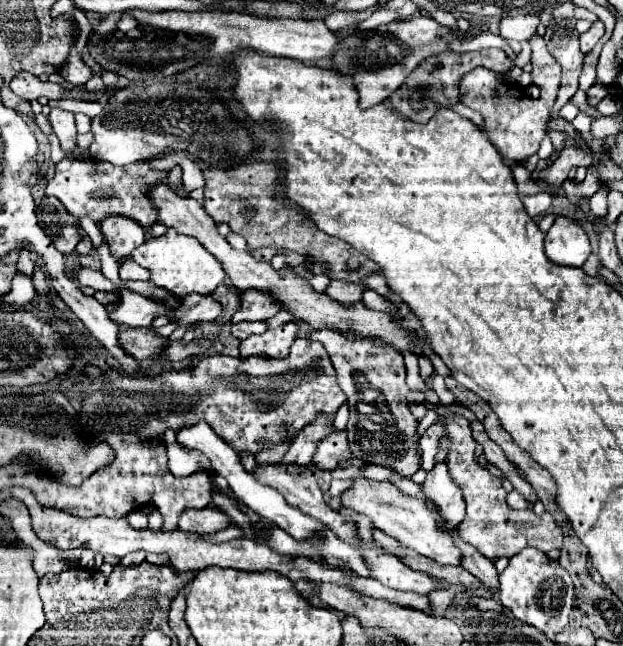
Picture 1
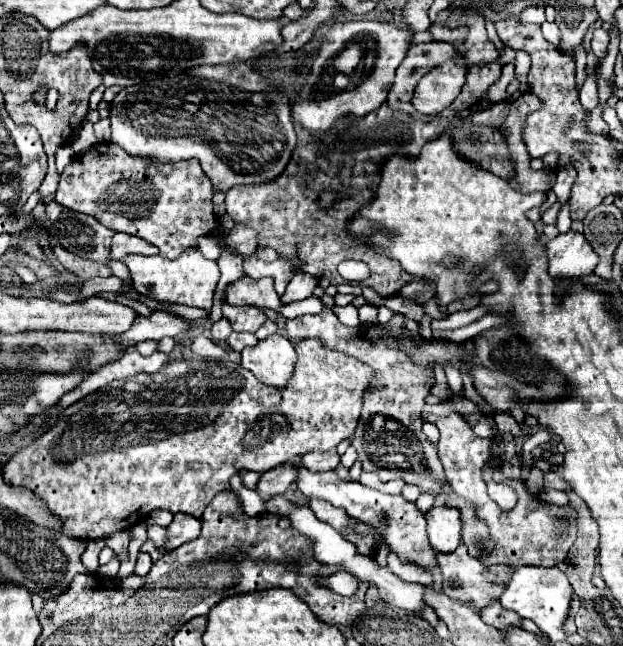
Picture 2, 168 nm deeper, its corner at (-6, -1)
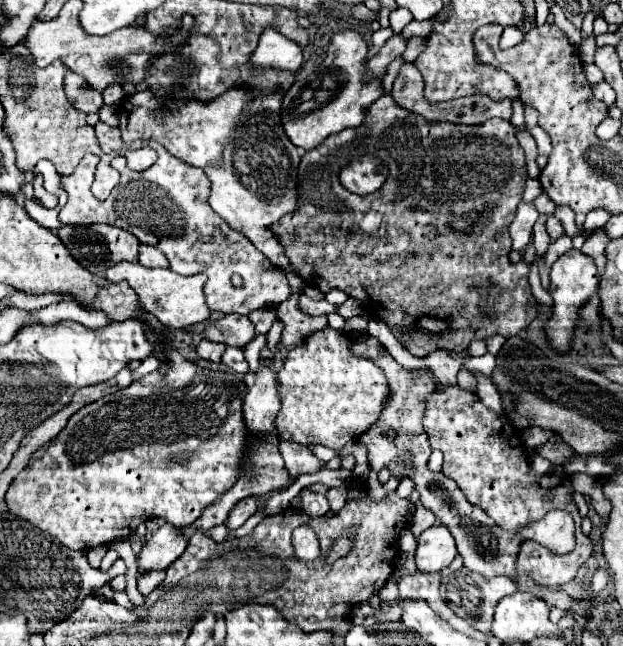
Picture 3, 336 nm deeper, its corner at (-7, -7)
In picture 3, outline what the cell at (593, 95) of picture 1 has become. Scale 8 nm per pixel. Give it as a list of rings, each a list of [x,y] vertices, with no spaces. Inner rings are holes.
[[[554,215],[548,217],[548,221],[546,221],[546,231],[548,231],[548,235],[550,235],[552,239],[558,239],[558,237],[564,235],[564,227],[562,227],[560,219],[554,217]]]

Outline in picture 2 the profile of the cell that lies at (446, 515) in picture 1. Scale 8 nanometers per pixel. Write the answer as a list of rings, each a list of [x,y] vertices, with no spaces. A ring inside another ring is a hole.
[[[431,507],[425,513],[433,551],[451,553],[461,543],[461,513],[455,507]]]

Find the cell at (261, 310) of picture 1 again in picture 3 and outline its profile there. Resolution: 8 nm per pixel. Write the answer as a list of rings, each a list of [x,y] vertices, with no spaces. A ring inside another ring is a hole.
[[[230,313],[206,325],[202,331],[202,337],[214,343],[230,345],[230,347],[246,347],[254,337],[254,325],[250,323],[248,317]]]

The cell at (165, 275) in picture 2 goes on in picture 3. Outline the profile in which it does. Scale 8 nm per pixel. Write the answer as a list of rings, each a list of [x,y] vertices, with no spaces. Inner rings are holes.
[[[122,261],[118,265],[112,265],[106,271],[106,279],[110,283],[126,281],[138,293],[142,307],[168,329],[188,329],[210,317],[210,309],[206,307],[204,293],[202,293],[202,287],[206,283],[204,273],[198,273],[192,277],[182,277],[182,275],[174,273],[172,269],[150,269],[140,263]]]

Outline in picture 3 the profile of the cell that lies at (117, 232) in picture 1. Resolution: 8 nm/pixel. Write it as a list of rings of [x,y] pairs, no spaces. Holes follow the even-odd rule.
[[[140,245],[140,257],[138,257],[138,261],[142,265],[148,265],[148,267],[168,267],[166,255],[160,249],[154,249],[150,245]]]

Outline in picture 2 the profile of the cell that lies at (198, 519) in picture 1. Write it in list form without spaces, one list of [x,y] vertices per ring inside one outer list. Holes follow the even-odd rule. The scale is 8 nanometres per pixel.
[[[175,513],[173,523],[167,529],[169,529],[169,541],[165,543],[165,549],[171,551],[201,535],[201,519],[185,513]]]

